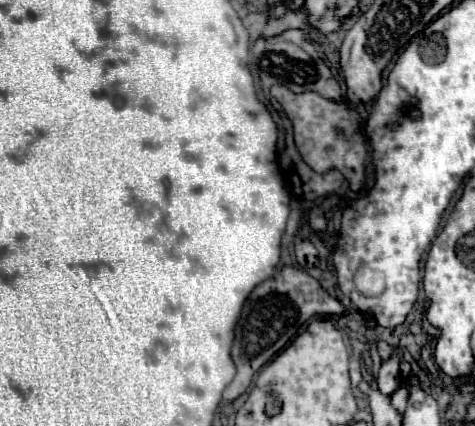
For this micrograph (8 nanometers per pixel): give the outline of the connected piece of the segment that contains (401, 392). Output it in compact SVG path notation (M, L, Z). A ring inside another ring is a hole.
M400 382L400 386L390 394L390 400L392 400L392 406L396 410L404 410L406 408L406 402L408 402L408 388L406 388L406 382Z

